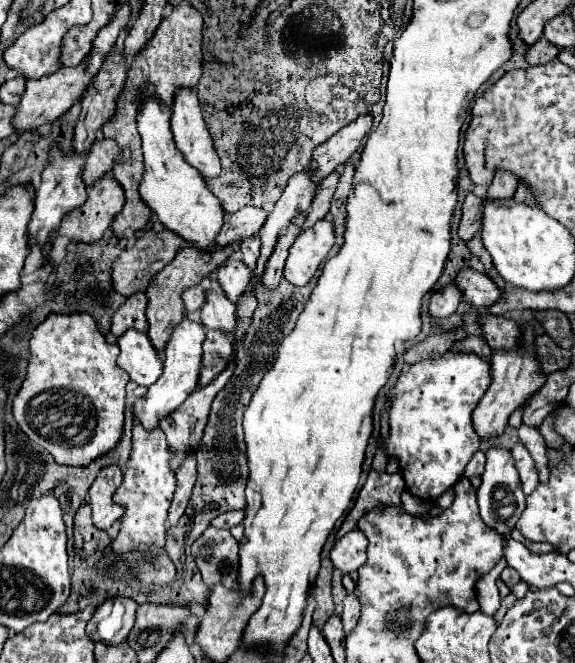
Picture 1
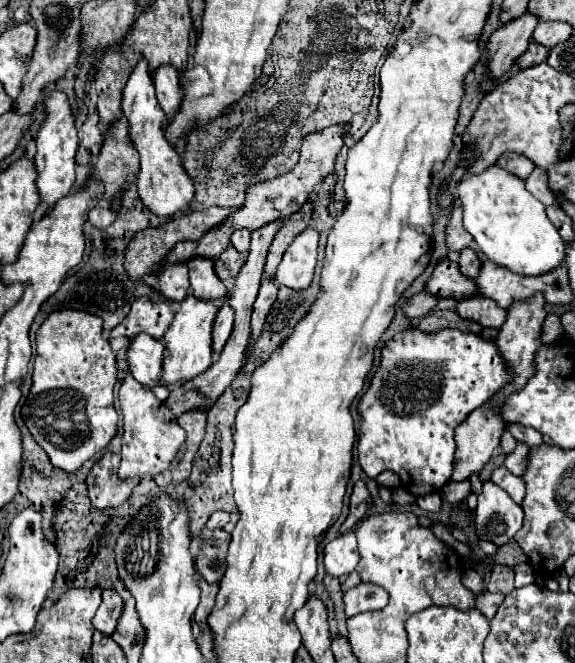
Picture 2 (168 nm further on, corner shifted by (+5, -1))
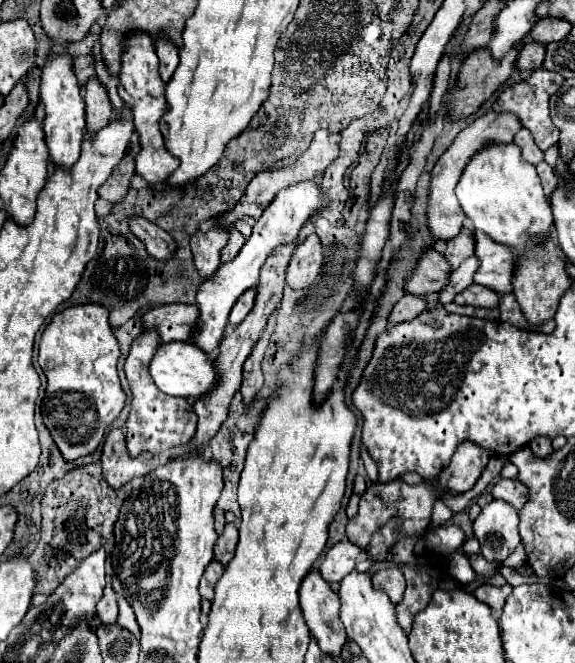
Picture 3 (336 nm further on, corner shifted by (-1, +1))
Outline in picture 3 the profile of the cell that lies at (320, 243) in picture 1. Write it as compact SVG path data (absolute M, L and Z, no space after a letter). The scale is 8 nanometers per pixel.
M316 233L308 235L304 243L294 249L294 255L286 267L286 283L292 289L306 289L314 283L322 267L322 245Z

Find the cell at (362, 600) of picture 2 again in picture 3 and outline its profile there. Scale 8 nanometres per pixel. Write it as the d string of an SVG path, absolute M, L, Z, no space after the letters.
M386 567L386 569L378 571L372 577L372 581L374 581L374 587L382 587L382 591L386 591L386 595L390 597L390 601L394 605L402 599L406 581L404 581L404 575L398 571L398 567Z

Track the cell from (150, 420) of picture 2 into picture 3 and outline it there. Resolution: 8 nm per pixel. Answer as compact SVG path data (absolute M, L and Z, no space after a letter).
M144 331L130 349L130 355L126 359L124 371L126 379L132 389L132 409L130 417L126 421L126 447L132 457L140 455L142 451L148 453L162 453L170 447L190 443L190 439L196 433L196 415L188 401L184 397L170 397L158 391L154 381L148 375L148 363L154 357L154 351L158 349L158 335L154 331Z

